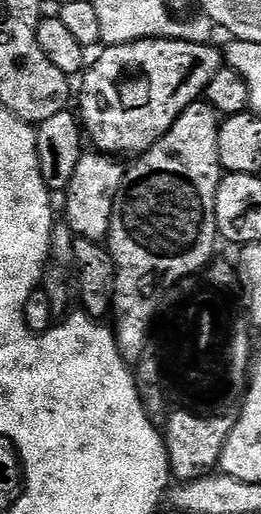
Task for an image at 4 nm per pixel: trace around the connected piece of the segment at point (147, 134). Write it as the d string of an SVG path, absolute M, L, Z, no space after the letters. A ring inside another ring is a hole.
M167 39L103 47L81 73L82 93L76 96L80 123L89 143L91 140L99 153L115 158L143 156L168 134L188 106L203 99L208 82L224 67L223 49L214 47L213 43Z

